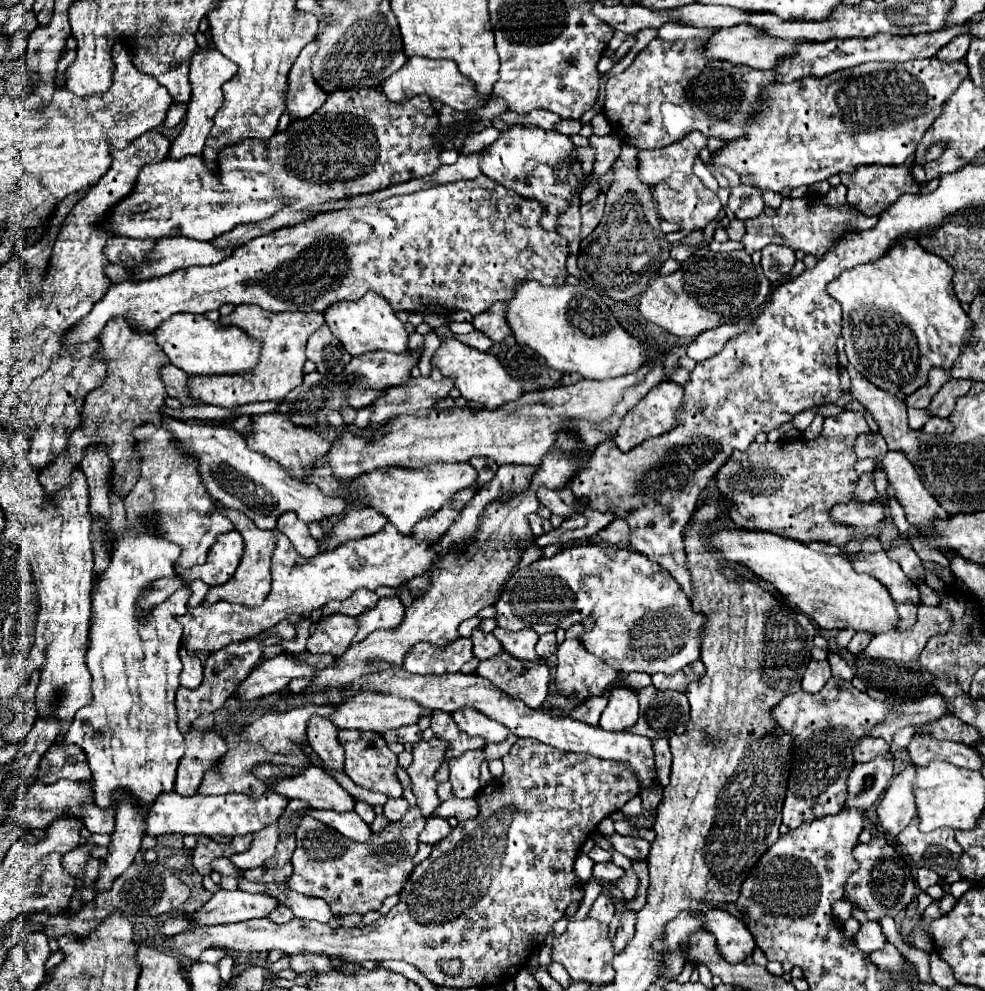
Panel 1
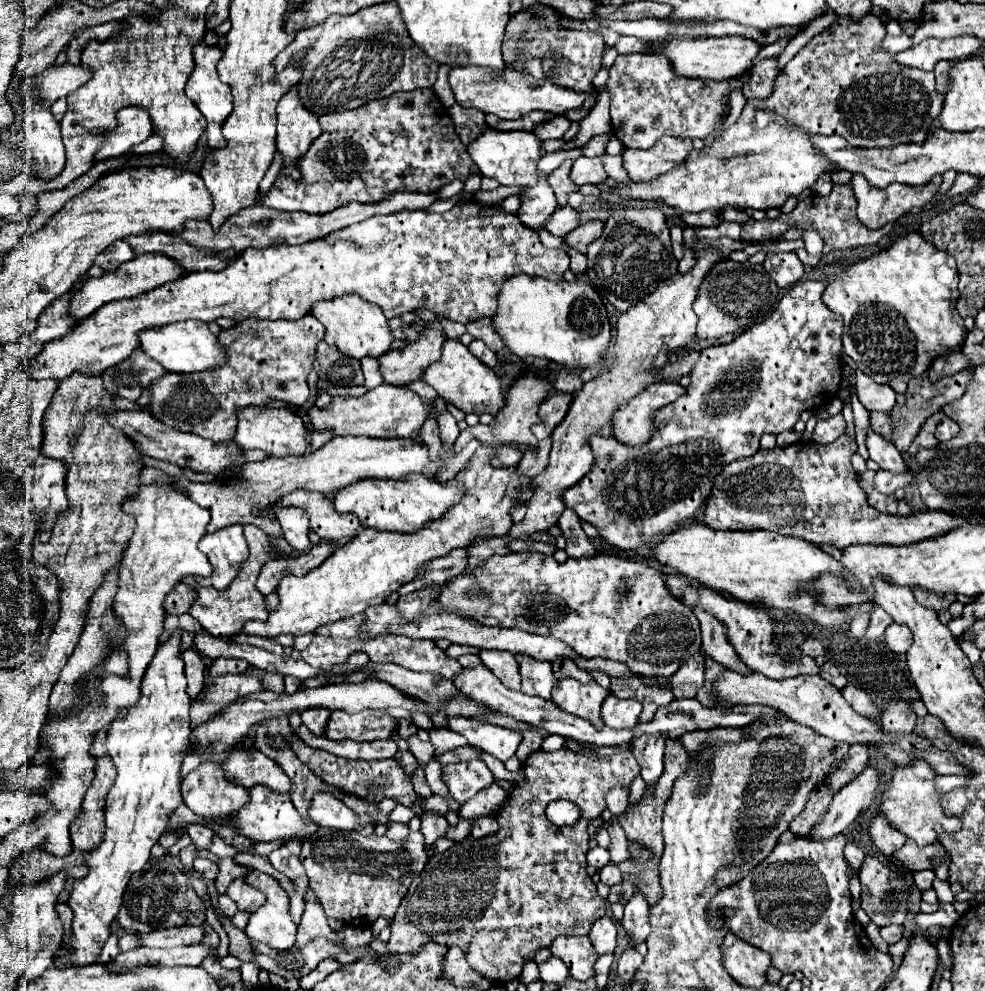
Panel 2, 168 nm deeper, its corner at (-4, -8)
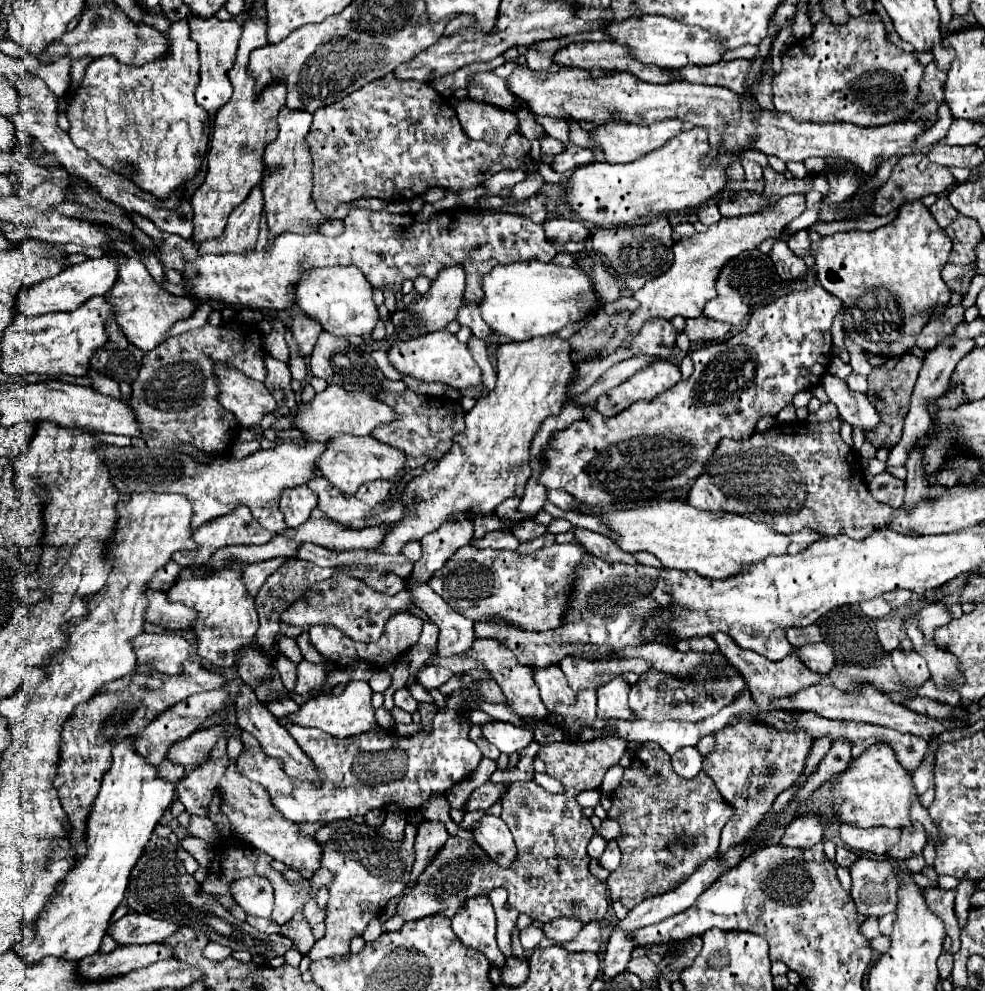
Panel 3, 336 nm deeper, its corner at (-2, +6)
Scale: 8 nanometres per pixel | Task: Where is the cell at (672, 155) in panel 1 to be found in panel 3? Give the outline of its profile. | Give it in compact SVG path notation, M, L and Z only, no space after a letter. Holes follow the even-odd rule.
M666 118L646 126L632 122L610 122L608 126L596 128L592 134L602 146L606 162L626 164L658 150L680 132L682 122L678 118Z

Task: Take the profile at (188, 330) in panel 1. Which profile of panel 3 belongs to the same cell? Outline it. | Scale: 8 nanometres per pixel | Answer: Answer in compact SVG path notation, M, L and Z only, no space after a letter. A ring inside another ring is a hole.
M132 258L120 262L118 280L114 288L106 294L106 300L114 306L114 318L122 326L126 338L146 352L160 346L160 342L166 338L166 334L178 320L186 320L196 312L194 300L166 292L162 286L158 286L158 282L154 282L146 266Z

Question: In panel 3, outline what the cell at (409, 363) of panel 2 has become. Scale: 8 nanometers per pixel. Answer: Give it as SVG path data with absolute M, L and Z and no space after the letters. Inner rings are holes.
M460 266L444 268L424 296L420 296L414 304L398 310L392 316L392 322L396 324L396 330L398 330L398 338L406 342L406 340L412 340L414 336L422 336L434 330L444 330L448 322L456 318L458 308L462 306L462 292L464 292L464 270Z

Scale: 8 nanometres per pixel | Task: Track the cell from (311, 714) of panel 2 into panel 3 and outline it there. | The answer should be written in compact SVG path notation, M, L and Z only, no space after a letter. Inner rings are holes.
M306 660L298 664L298 678L296 678L294 692L298 692L300 696L306 696L306 694L312 696L312 694L318 694L324 684L326 684L326 672L322 666L310 664Z

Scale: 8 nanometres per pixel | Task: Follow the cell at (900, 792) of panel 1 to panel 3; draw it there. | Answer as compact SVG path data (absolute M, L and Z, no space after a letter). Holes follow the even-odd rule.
M840 826L840 836L844 844L856 852L872 852L886 854L890 846L894 846L900 838L898 830L890 830L884 826L874 828L858 828L858 826Z

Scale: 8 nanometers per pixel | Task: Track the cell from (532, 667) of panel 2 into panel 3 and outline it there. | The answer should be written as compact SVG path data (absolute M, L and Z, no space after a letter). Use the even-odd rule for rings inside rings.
M550 664L546 668L532 668L532 674L534 674L534 682L540 688L540 698L550 712L554 710L556 702L562 704L574 702L574 692L570 690L566 676L562 674L558 664Z

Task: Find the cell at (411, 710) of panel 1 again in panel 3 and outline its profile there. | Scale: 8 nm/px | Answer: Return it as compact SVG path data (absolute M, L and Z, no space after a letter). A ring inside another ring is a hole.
M352 680L346 684L346 688L340 696L318 694L314 698L310 698L306 704L302 704L298 714L290 714L288 720L294 724L300 724L300 726L320 728L336 738L348 738L354 734L362 734L376 726L376 716L374 716L374 706L372 706L372 690L370 690L368 682Z

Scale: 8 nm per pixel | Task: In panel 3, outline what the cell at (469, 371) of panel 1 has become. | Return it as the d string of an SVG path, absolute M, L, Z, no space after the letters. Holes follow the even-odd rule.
M438 330L434 334L418 336L408 342L396 342L392 346L392 350L388 352L388 358L398 372L414 376L424 382L442 382L446 386L454 386L460 390L468 390L468 388L480 390L482 388L480 366L474 362L472 354L468 350L468 344L460 342L448 330Z

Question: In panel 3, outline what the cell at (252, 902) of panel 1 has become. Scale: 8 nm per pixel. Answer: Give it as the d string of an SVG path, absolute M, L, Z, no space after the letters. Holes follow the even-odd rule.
M126 914L118 922L114 922L108 928L108 934L118 944L150 944L150 942L162 942L170 938L180 926L174 922L158 920L148 914Z

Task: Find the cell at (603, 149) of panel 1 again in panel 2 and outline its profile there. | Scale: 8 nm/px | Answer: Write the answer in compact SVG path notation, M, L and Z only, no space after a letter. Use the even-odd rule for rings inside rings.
M586 156L574 160L574 166L570 170L570 180L574 184L604 184L606 178L608 174L604 172L604 168L596 168L596 160Z

